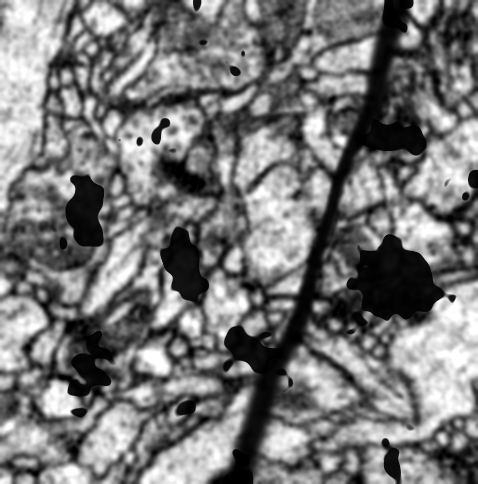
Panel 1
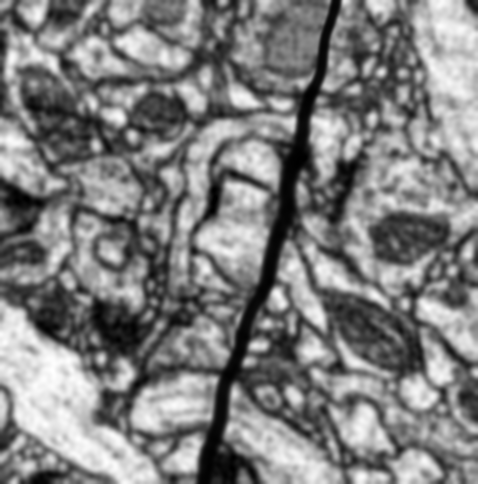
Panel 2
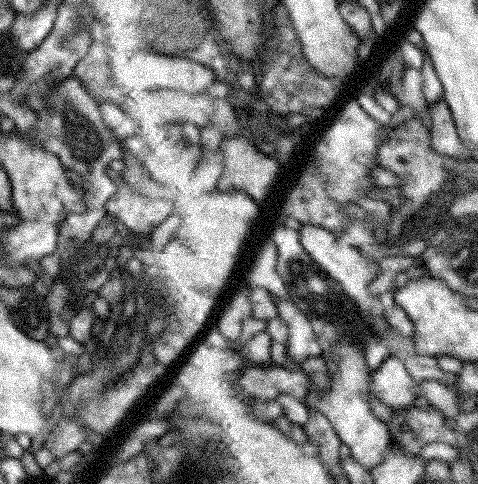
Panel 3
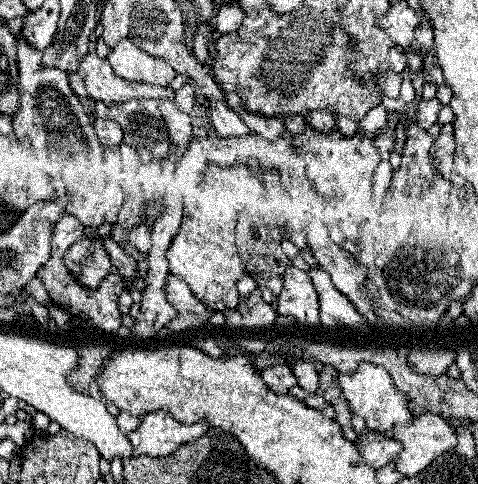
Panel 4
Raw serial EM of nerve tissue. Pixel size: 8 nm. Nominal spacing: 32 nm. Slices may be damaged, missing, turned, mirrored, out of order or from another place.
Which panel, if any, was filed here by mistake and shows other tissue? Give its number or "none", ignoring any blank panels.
none

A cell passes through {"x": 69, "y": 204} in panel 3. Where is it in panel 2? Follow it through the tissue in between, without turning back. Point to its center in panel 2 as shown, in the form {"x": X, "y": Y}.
{"x": 16, "y": 160}

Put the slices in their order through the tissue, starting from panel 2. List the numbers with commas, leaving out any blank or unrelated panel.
2, 4, 1, 3

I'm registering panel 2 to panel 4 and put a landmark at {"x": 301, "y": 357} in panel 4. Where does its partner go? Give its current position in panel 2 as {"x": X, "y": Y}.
{"x": 288, "y": 378}

